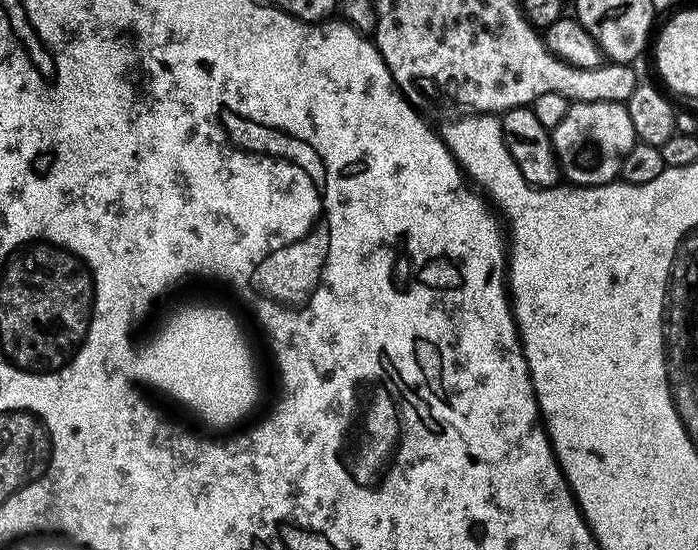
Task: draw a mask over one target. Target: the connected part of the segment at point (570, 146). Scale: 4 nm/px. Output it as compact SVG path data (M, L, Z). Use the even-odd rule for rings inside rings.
M582 100L568 105L566 118L551 129L551 140L563 179L572 186L610 184L620 176L620 167L638 142L634 122L619 100Z

